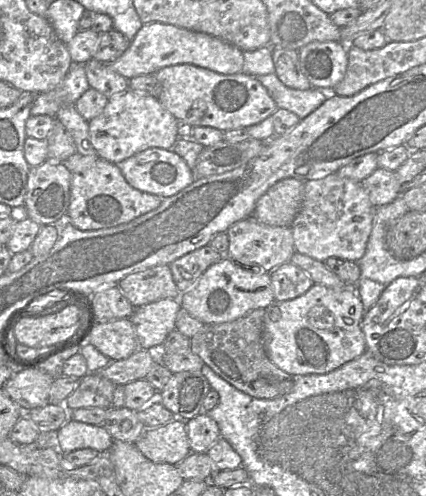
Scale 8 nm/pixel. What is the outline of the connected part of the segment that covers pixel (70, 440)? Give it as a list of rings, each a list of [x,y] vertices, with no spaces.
[[[68,420],[57,431],[57,449],[63,455],[85,448],[106,454],[113,443],[112,436],[100,425]]]

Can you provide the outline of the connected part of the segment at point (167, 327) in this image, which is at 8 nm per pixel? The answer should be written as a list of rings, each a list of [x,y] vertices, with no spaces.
[[[172,298],[134,307],[130,320],[137,334],[139,349],[163,345],[168,334],[176,329],[180,309],[180,302]]]

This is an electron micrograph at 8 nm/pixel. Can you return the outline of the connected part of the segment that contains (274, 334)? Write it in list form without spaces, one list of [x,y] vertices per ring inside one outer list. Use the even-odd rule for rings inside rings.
[[[314,283],[304,294],[291,300],[273,301],[264,309],[264,344],[267,355],[277,367],[292,376],[329,373],[366,351],[362,319],[367,311],[354,290],[334,289]]]

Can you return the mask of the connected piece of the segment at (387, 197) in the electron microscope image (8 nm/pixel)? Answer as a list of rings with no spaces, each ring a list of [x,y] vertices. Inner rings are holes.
[[[378,167],[361,184],[375,207],[386,205],[402,195],[395,171]]]

